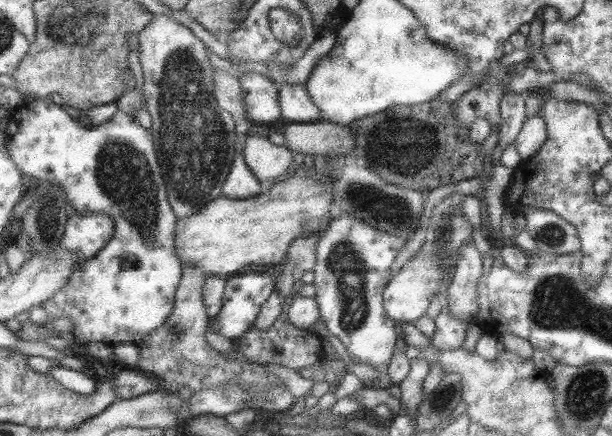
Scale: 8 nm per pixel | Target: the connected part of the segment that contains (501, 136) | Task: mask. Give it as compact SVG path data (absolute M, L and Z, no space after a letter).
M504 95L499 100L500 125L497 132L497 144L504 148L513 144L513 140L521 129L524 117L524 95Z

